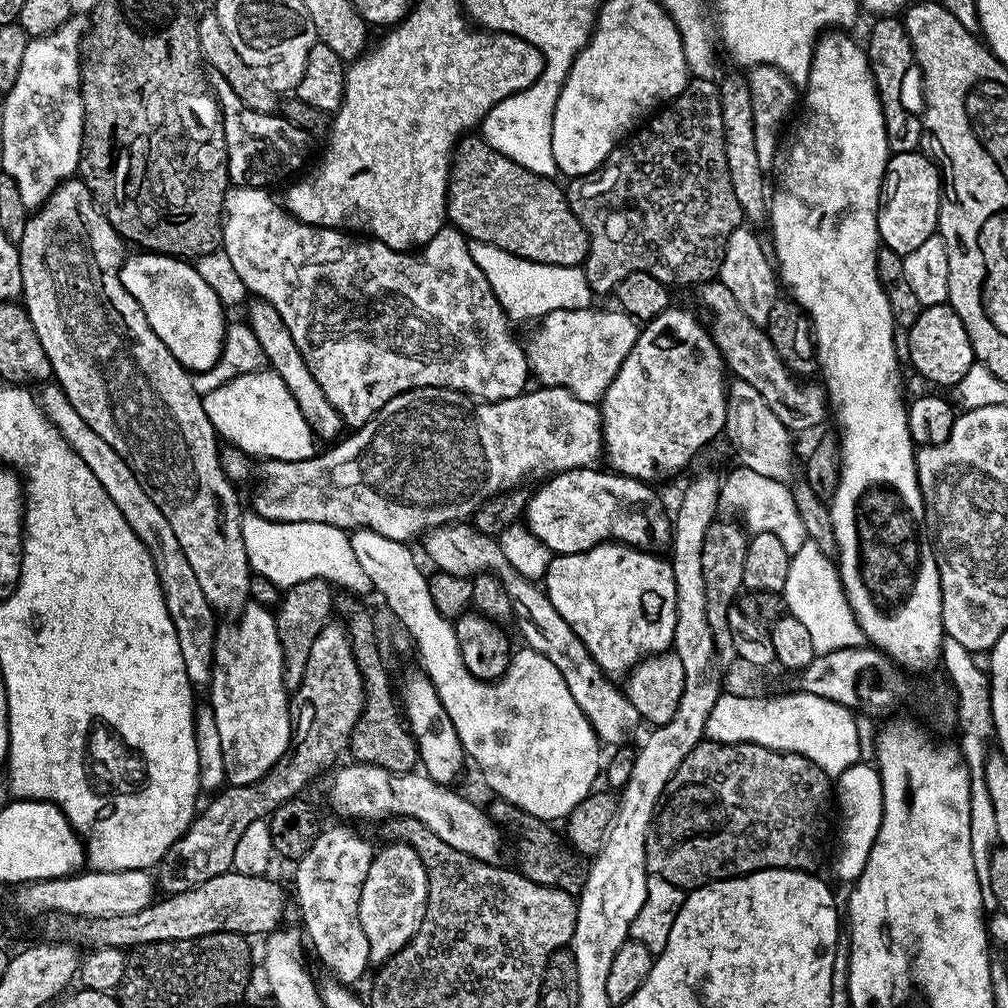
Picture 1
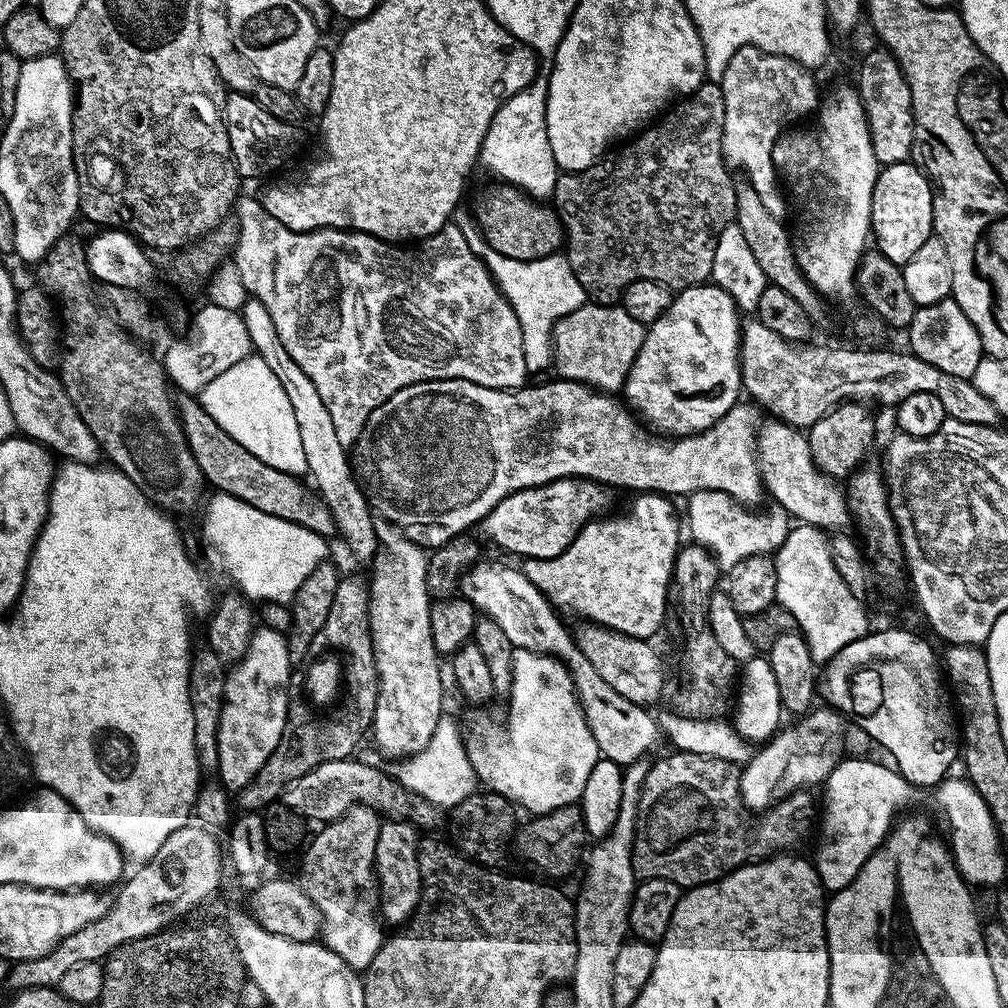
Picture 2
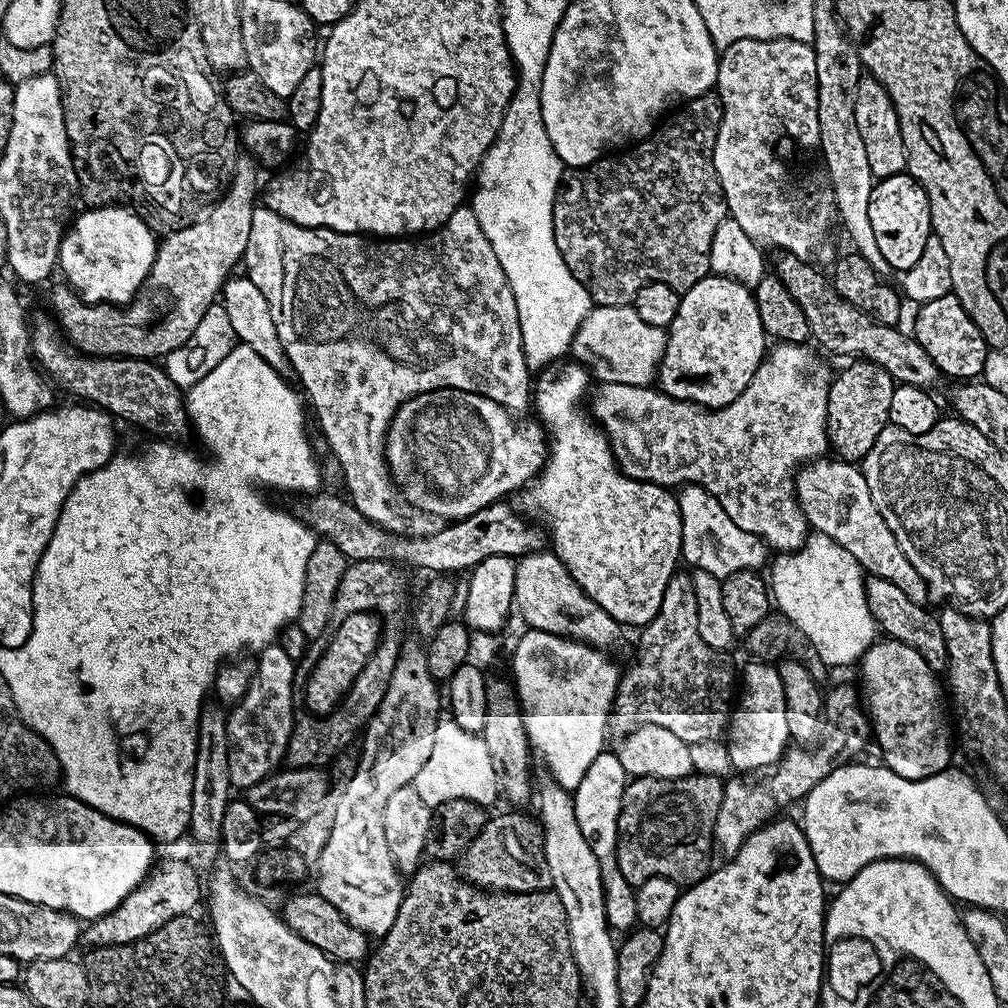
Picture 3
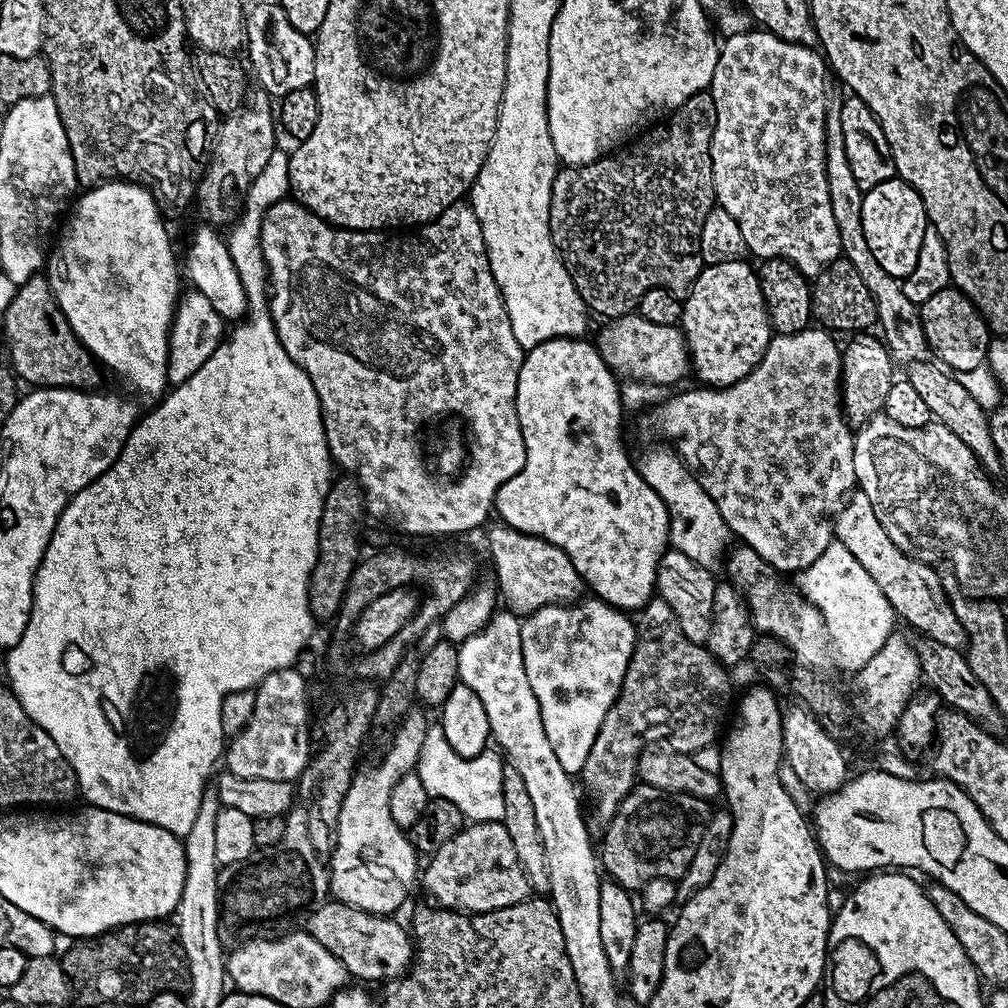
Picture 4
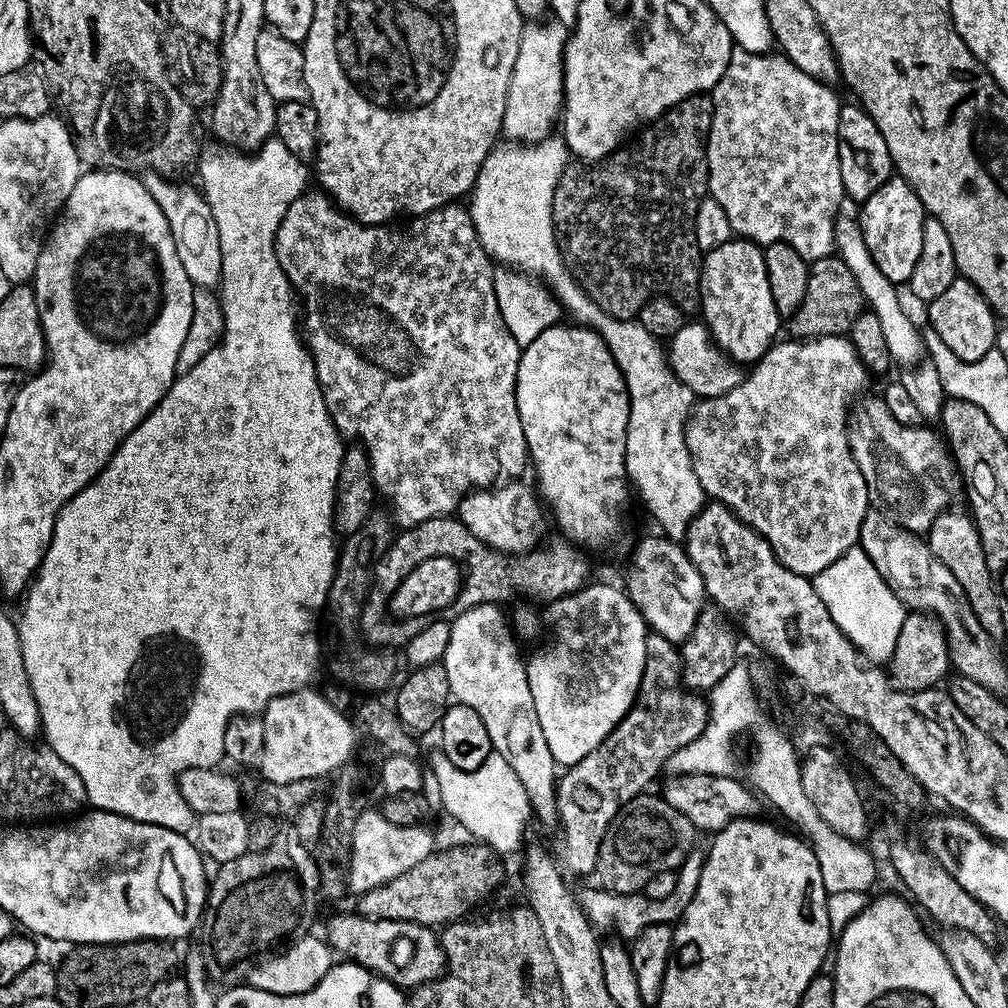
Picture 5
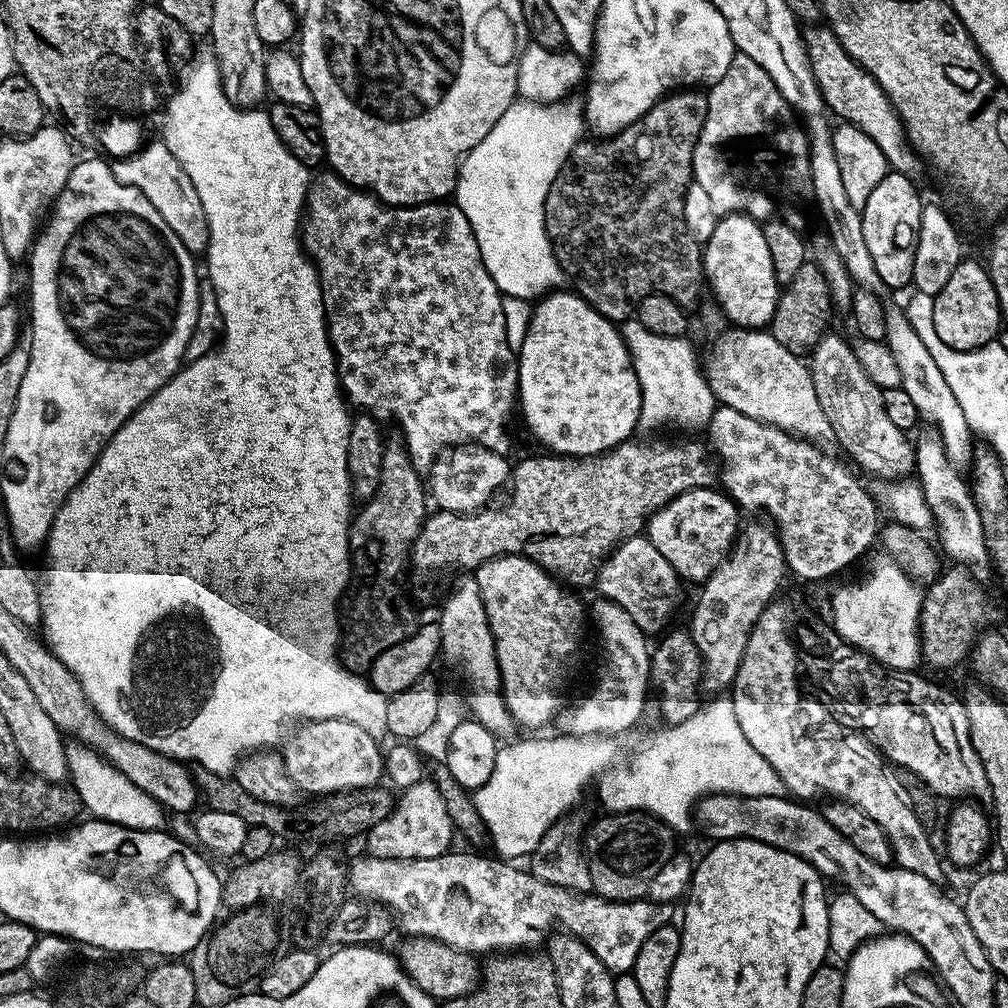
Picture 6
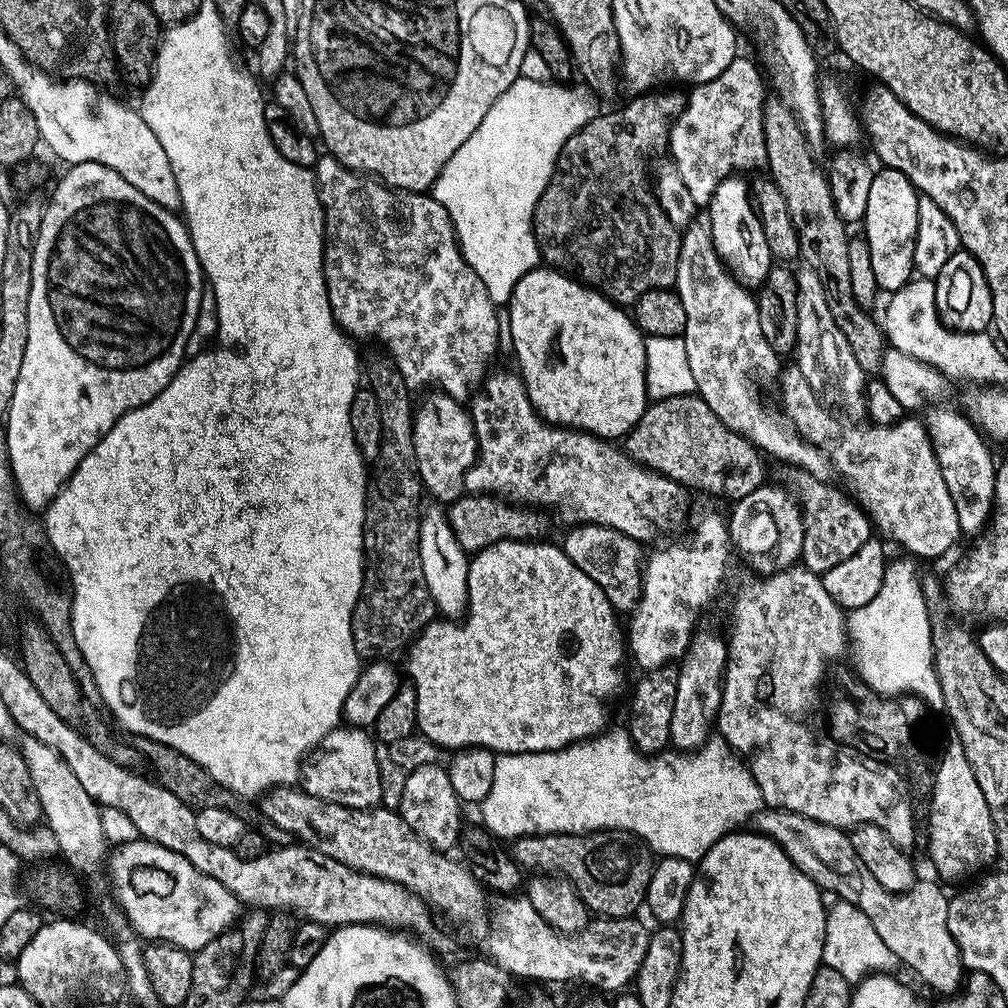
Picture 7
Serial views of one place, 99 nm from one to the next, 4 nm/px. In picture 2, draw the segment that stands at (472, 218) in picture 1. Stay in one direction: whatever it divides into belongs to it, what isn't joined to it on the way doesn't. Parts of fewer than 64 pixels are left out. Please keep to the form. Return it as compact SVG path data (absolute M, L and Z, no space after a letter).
M503 182L493 183L493 188L488 188L484 192L484 197L476 204L476 224L480 227L480 232L484 235L483 243L489 248L498 250L498 254L506 254L506 258L514 258L515 260L541 260L547 256L555 256L561 251L562 245L565 243L566 237L564 234L564 225L562 223L561 217L558 215L557 209L555 207L549 206L547 208L547 203L541 202L539 199L533 198L528 195L528 193L521 190L521 188L514 187L513 184L506 184Z

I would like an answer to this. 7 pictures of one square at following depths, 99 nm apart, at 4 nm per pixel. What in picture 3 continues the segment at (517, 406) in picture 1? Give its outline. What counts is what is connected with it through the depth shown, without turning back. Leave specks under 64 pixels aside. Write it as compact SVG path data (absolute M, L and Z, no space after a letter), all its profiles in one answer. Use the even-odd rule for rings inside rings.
M777 343L775 346L767 349L764 361L758 366L758 370L750 378L750 386L742 390L740 396L736 396L732 402L721 408L702 408L698 404L692 404L688 400L676 400L672 396L667 396L656 386L626 386L625 384L605 384L599 385L600 389L596 392L596 397L592 400L591 415L595 423L602 429L603 435L608 441L608 447L611 448L613 456L616 458L620 471L625 472L627 476L633 476L635 480L644 480L647 484L663 484L665 486L680 486L683 484L697 484L700 488L705 488L716 501L730 514L730 518L742 530L754 534L760 540L768 545L769 549L777 553L794 552L804 543L809 535L810 527L799 508L796 493L796 479L798 476L799 464L807 465L809 462L821 459L829 451L830 443L828 441L826 426L826 406L828 405L828 385L830 383L830 371L826 365L820 361L821 353L815 347L808 348L807 343L786 344ZM440 388L437 392L421 391L419 394L413 394L401 404L400 409L392 416L392 423L388 426L388 435L386 437L386 459L388 462L388 471L392 473L393 480L396 481L401 490L406 490L409 494L420 497L423 507L429 508L438 515L449 516L449 521L460 522L465 517L470 518L476 512L487 508L492 503L499 501L501 496L510 486L517 481L531 481L544 466L547 441L544 435L543 427L536 422L533 424L524 424L519 428L514 424L508 424L508 416L502 407L499 399L493 398L488 394L481 394L479 391L471 390L467 392L464 388Z

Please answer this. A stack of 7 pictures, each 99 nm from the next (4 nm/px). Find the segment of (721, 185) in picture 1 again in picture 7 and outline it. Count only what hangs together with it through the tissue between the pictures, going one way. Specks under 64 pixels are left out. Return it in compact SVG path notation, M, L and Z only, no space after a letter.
M649 90L633 95L633 100L621 112L605 111L586 122L586 126L562 146L556 159L556 171L534 210L532 231L540 247L541 261L621 306L635 305L646 290L672 288L678 274L682 232L660 209L650 172L648 176L648 164L644 161L647 156L656 156L667 149L672 121L682 114L685 93L672 91L680 90Z

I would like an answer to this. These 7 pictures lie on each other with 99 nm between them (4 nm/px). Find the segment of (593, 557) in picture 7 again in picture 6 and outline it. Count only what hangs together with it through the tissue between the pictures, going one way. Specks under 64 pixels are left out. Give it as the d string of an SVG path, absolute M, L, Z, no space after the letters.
M641 534L623 540L613 550L612 555L600 565L594 584L600 587L601 597L622 606L622 610L634 618L636 625L645 634L653 634L656 631L659 633L659 628L671 618L682 580L677 576L674 566L658 552L658 546L654 546L647 535Z

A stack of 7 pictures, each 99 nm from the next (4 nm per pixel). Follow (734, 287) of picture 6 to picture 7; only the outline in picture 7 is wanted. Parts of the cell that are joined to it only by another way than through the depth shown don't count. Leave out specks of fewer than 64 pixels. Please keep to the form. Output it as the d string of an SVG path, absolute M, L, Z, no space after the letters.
M739 175L727 176L706 206L706 219L712 225L712 241L729 272L749 289L759 289L774 266L766 234L762 234L759 211L750 199L750 184Z

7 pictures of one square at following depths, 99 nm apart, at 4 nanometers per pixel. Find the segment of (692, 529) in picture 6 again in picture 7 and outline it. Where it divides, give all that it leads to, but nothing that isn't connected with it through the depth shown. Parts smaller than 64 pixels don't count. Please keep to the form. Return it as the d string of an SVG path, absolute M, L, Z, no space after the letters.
M489 371L479 385L478 391L471 397L470 415L472 417L472 425L476 431L476 461L470 466L470 470L464 479L465 489L469 493L491 493L493 496L497 496L501 500L517 506L535 506L540 510L553 508L554 511L560 512L560 516L564 520L576 520L572 522L575 522L577 525L601 524L607 528L618 530L630 537L631 540L637 542L656 540L660 536L660 528L672 528L675 526L676 515L688 504L689 493L683 484L674 482L670 478L660 475L658 472L648 471L643 464L635 463L623 447L617 446L611 440L603 440L601 436L591 436L588 432L579 432L577 428L565 428L549 424L547 420L543 420L532 408L532 403L528 397L528 391L523 379L515 371L512 372Z

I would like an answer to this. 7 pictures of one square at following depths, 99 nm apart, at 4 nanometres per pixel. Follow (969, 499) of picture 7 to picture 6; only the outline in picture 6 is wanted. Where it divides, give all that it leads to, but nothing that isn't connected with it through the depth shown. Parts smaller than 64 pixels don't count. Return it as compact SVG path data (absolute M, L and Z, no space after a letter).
M903 311L888 312L886 343L890 354L894 354L894 362L898 366L899 387L904 388L906 394L910 394L921 417L931 427L938 429L950 462L960 470L967 469L972 462L974 433L966 422L966 414L962 414L962 406L958 406L958 398L954 398L950 386L946 386L946 378L942 378L942 370L938 370L938 364L934 362L934 358L930 358L930 350L926 350L926 346L910 326L907 315Z

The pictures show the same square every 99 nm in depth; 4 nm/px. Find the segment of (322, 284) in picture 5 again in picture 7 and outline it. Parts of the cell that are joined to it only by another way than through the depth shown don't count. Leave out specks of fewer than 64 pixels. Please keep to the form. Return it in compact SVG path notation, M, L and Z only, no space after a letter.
M324 154L317 159L314 165L316 173L316 189L318 198L322 202L324 211L324 281L328 291L330 310L334 314L336 324L353 341L381 340L385 344L387 355L396 361L396 369L408 383L409 389L416 390L423 384L432 383L432 386L442 386L443 392L461 402L469 399L470 393L483 381L489 371L492 359L496 356L496 347L502 340L502 320L496 317L498 306L486 294L486 286L474 270L466 262L466 258L460 252L460 243L456 240L456 231L450 222L450 214L446 214L446 206L439 204L431 194L423 192L402 192L389 188L382 180L374 176L361 174L347 168L338 158L331 154Z

